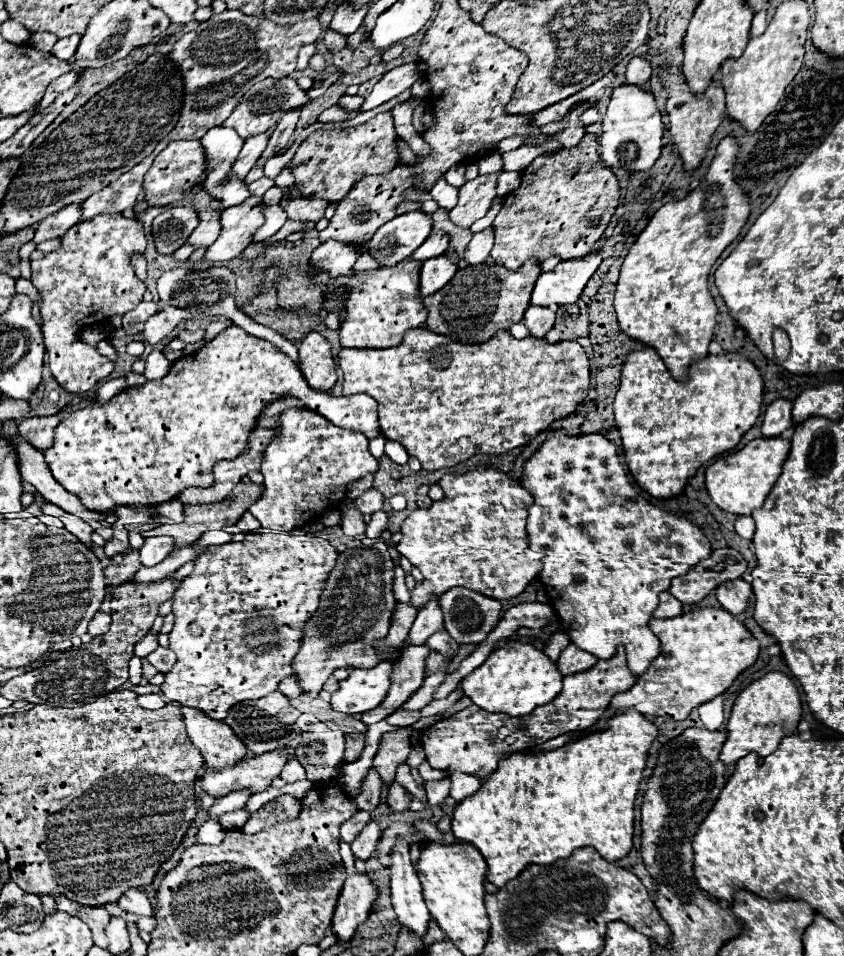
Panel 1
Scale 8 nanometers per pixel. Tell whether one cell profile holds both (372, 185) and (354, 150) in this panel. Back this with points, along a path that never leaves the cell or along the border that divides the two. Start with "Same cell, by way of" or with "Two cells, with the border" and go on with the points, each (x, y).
Two cells, with the border (336, 204), (350, 192), (354, 184), (358, 183), (358, 180), (366, 176), (387, 174), (399, 164)

